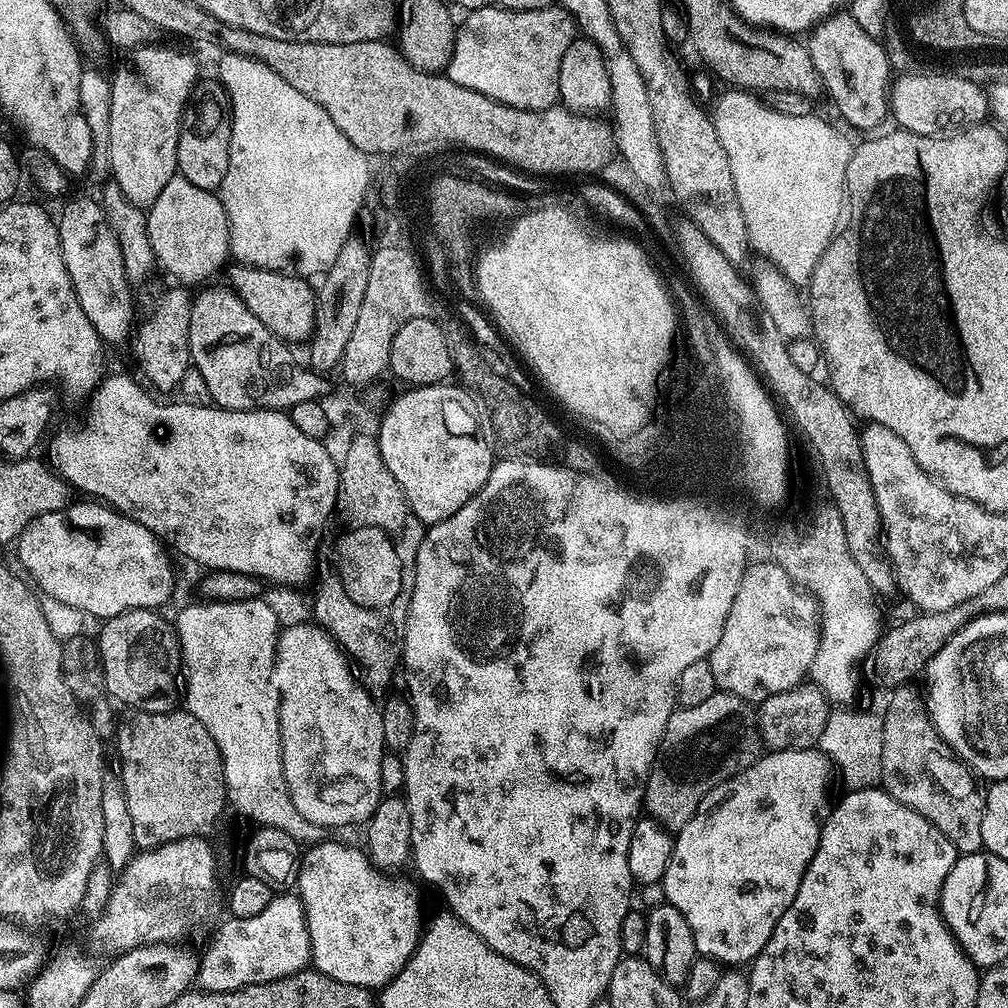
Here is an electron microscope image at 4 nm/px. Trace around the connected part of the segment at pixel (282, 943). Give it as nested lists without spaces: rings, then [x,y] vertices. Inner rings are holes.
[[[273,895],[270,906],[266,906],[262,914],[254,914],[254,918],[228,918],[228,921],[226,920],[215,931],[216,938],[204,957],[200,956],[198,960],[198,984],[203,991],[237,992],[239,988],[245,988],[251,984],[269,984],[292,976],[296,972],[305,971],[309,967],[312,947],[308,933],[307,914],[304,912],[304,903],[299,895]]]

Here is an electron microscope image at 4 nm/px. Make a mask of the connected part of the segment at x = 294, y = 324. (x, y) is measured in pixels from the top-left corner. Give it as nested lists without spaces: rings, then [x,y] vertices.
[[[239,262],[233,263],[227,272],[229,280],[227,283],[232,291],[238,298],[242,298],[250,314],[254,314],[254,318],[258,318],[262,326],[269,328],[275,336],[285,342],[293,342],[292,340],[304,342],[311,337],[316,313],[316,297],[313,285],[308,285],[311,283],[305,277],[287,276],[284,272],[251,268],[248,264]]]

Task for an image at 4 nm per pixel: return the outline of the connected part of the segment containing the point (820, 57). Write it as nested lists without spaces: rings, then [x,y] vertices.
[[[844,10],[821,21],[808,38],[806,47],[820,75],[823,91],[826,96],[828,92],[829,98],[836,103],[841,118],[852,128],[876,128],[884,119],[887,121],[890,116],[890,69],[883,43],[866,34],[851,14]]]

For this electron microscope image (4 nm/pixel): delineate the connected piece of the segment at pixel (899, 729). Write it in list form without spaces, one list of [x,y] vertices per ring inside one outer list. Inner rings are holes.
[[[908,686],[895,689],[888,709],[882,712],[882,787],[898,802],[913,808],[935,828],[942,830],[957,853],[981,851],[984,847],[984,792],[976,789],[978,780],[972,769],[952,751],[932,725],[921,693],[912,690]]]

